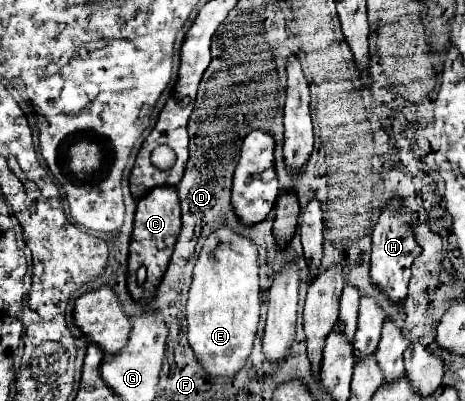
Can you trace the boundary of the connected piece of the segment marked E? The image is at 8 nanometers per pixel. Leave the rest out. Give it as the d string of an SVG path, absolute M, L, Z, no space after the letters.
M223 225L203 243L187 299L189 345L209 375L235 375L245 365L255 341L259 307L257 245Z

